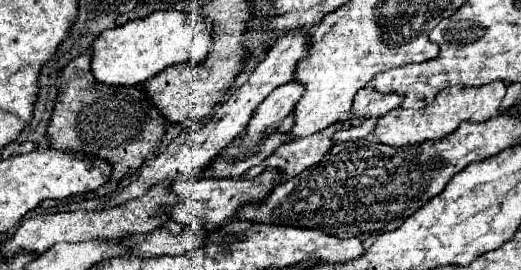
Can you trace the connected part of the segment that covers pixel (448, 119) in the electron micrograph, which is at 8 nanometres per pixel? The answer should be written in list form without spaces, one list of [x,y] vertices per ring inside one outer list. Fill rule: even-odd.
[[[493,81],[481,87],[447,87],[443,89],[435,101],[419,111],[413,109],[395,109],[383,117],[379,117],[375,125],[375,135],[381,143],[391,147],[405,147],[405,145],[417,145],[419,141],[437,141],[439,137],[445,137],[447,133],[453,133],[461,121],[487,121],[499,113],[501,99],[505,95],[505,83]]]

